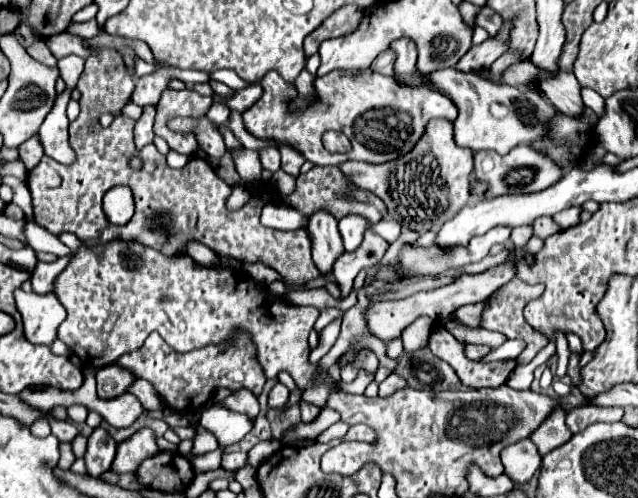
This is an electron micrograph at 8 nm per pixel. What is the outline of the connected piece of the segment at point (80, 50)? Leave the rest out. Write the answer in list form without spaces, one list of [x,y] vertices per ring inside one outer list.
[[[60,33],[60,35],[46,37],[44,43],[52,51],[54,57],[66,57],[66,55],[74,53],[74,55],[80,55],[80,57],[86,59],[90,53],[94,53],[88,47],[84,47],[84,41],[80,37],[74,37],[70,33]]]

